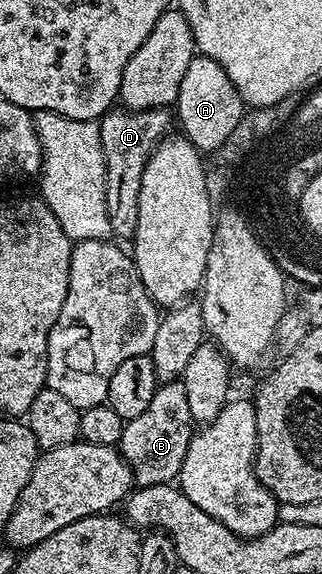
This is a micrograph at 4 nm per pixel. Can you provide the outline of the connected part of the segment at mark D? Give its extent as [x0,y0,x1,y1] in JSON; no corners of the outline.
[98,108,172,239]

